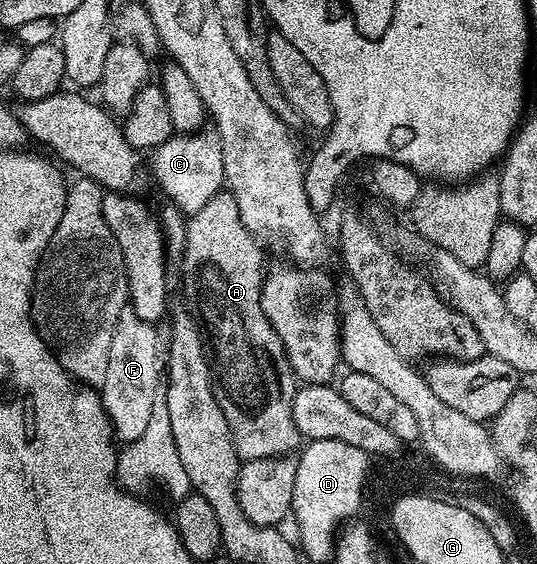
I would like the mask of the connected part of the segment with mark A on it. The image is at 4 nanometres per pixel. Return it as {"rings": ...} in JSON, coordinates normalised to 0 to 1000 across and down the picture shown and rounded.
{"rings":[[[423,337],[404,340],[378,372],[350,385],[345,404],[348,429],[333,480],[345,495],[346,521],[367,537],[363,553],[385,605],[400,706],[415,725],[415,741],[423,741],[423,755],[430,755],[441,807],[458,817],[551,803],[564,780],[544,739],[544,709],[555,683],[527,606],[486,541],[486,511],[493,505],[497,480],[488,434],[464,413],[460,401],[453,401],[453,387],[445,387],[445,358]]]}

